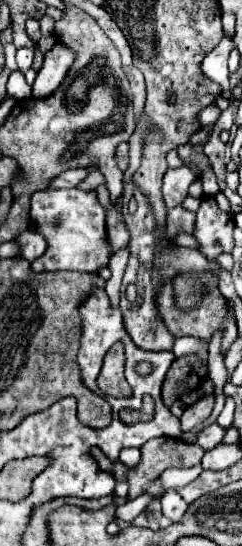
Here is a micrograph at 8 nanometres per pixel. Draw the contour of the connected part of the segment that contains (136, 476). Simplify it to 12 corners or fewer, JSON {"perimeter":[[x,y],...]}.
{"perimeter":[[159,436],[139,448],[127,468],[97,450],[101,470],[129,484],[129,498],[145,492],[163,470],[201,464],[205,452],[179,438]]}

